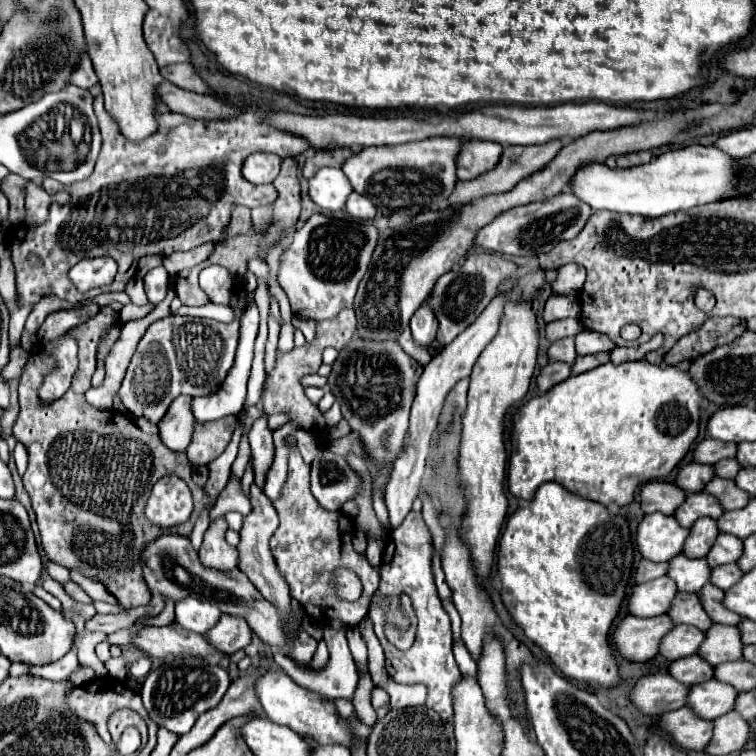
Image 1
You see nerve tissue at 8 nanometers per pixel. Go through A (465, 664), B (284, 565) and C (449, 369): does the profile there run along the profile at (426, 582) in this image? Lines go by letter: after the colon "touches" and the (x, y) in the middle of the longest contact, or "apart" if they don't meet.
A: touches (454, 657)
B: touches (379, 581)
C: touches (402, 520)

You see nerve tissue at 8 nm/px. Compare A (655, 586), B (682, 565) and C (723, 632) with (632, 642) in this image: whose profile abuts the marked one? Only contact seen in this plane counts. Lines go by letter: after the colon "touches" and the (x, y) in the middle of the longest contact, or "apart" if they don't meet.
A: touches (646, 617)
B: apart
C: apart

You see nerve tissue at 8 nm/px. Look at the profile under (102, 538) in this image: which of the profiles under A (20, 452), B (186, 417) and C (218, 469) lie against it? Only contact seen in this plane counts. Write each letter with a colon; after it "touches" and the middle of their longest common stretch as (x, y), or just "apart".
A: touches (27, 455)
B: touches (166, 445)
C: touches (206, 496)

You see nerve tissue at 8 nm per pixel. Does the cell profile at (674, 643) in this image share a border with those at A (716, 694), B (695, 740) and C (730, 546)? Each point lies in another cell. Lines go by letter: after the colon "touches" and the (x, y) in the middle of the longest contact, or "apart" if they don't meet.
A: apart
B: apart
C: apart

